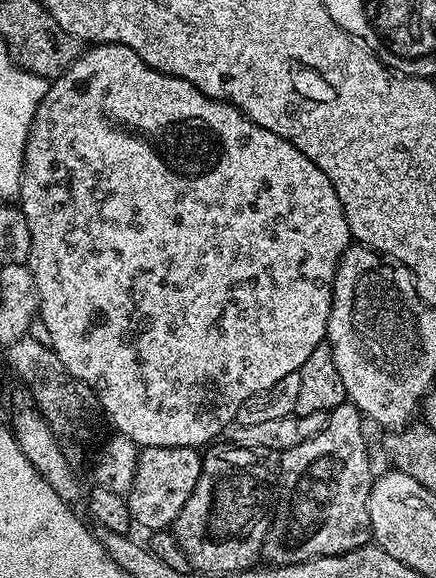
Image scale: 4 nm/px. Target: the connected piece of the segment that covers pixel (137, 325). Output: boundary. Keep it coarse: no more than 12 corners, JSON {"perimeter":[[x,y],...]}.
{"perimeter":[[90,44],[19,207],[39,321],[139,447],[326,340],[331,179]]}

